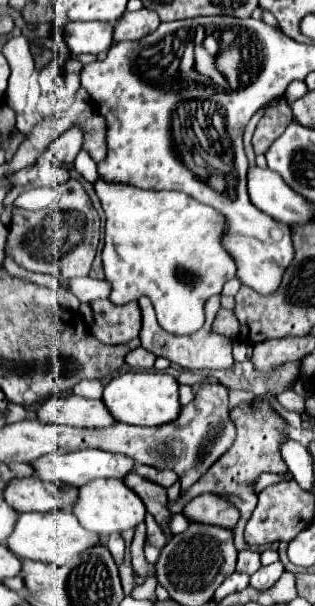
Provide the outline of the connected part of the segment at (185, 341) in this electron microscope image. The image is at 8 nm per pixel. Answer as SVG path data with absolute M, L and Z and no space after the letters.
M142 296L138 300L140 308L142 308L142 346L152 352L154 356L162 356L162 358L168 358L170 362L186 368L186 370L204 370L204 368L216 368L216 370L226 370L234 364L232 360L232 342L214 332L212 330L212 322L220 310L220 296L212 296L208 302L206 302L206 324L202 326L202 330L198 334L190 334L190 336L170 336L168 332L164 332L160 328L160 324L156 322L156 312L154 312L154 306L150 304L150 298Z

